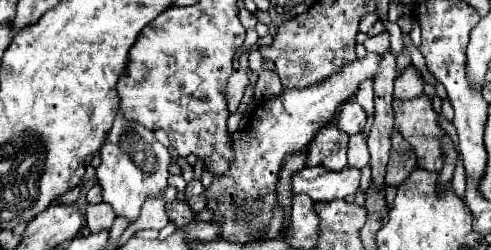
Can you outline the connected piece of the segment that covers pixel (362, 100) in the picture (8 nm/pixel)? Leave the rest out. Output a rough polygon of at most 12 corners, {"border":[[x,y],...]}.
{"border":[[373,80],[357,90],[355,100],[373,114]]}

